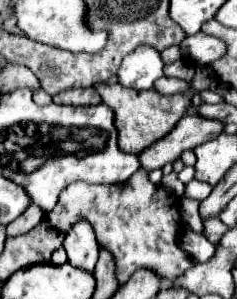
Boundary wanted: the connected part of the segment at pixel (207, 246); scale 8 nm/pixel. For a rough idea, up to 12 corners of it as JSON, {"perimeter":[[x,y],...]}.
{"perimeter":[[190,229],[178,234],[184,252],[201,263],[214,255],[214,245]]}

